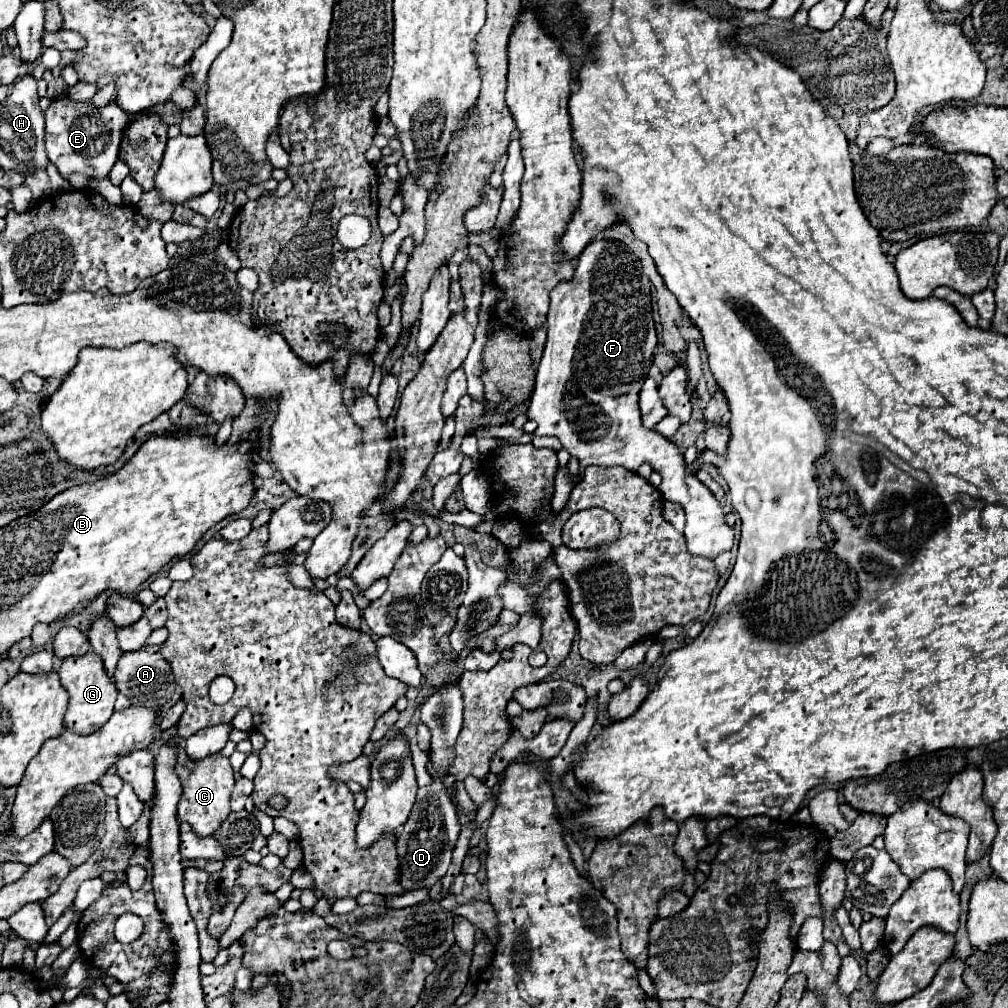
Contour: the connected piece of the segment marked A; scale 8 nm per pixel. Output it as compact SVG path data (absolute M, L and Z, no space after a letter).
M145 650L123 654L113 680L117 690L125 694L133 706L143 706L149 696L169 698L175 686L169 662L159 652L149 654Z

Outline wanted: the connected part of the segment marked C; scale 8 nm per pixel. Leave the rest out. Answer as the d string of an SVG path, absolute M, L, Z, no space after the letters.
M183 748L177 750L177 764L175 774L181 780L183 792L177 806L177 818L181 822L189 822L195 832L201 836L211 836L231 814L231 790L235 784L233 768L229 764L229 758L223 754L211 754L203 760L191 760Z

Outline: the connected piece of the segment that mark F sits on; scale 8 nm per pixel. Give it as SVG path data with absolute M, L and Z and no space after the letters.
M593 240L581 252L575 278L551 292L547 344L527 418L539 424L535 434L559 438L565 450L579 458L581 468L595 464L637 470L645 462L651 464L663 478L663 498L679 502L687 514L685 538L691 554L715 558L733 548L733 528L727 526L717 498L689 472L677 444L641 424L639 392L657 346L649 286L639 258L627 246Z

